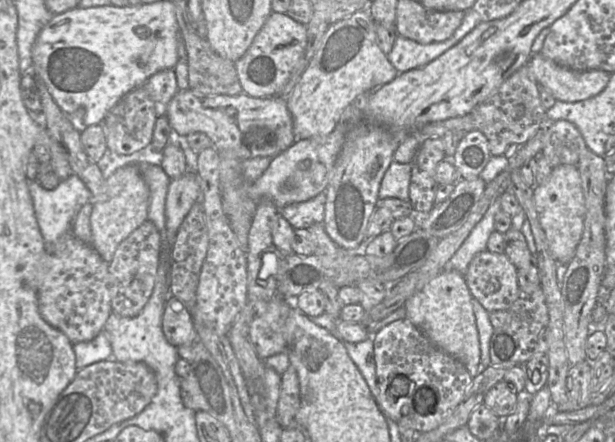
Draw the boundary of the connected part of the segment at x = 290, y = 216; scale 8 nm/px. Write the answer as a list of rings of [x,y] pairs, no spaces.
[[[322,192],[308,201],[289,204],[278,212],[294,229],[307,229],[313,224],[323,223],[325,202],[326,195]]]

